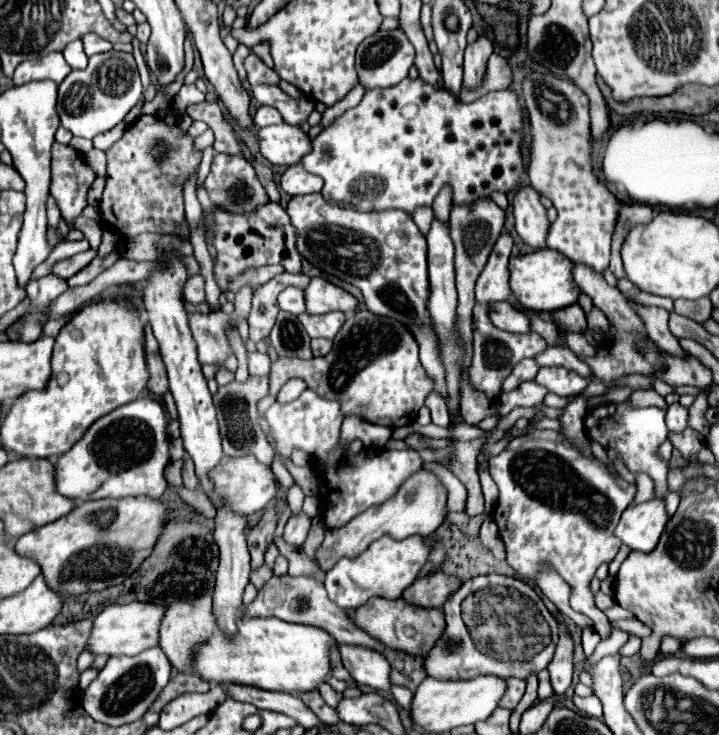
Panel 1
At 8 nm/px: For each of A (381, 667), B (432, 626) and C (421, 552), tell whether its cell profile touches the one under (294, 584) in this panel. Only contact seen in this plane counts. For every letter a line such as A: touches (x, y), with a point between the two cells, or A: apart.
A: touches (362, 647)
B: touches (366, 630)
C: touches (331, 600)

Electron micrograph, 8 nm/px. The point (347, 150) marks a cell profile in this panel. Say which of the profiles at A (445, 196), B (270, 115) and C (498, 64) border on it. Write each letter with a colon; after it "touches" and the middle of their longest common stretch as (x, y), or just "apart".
A: touches (441, 189)
B: apart
C: touches (495, 90)

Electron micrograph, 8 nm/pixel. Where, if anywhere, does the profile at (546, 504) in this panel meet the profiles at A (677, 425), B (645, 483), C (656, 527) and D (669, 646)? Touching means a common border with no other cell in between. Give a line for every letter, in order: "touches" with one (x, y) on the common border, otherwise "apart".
A: apart
B: touches (635, 494)
C: touches (617, 525)
D: apart

